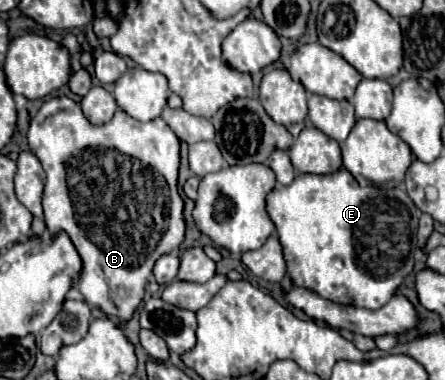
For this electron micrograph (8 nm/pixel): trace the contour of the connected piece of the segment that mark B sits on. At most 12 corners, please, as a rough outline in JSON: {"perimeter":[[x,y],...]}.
{"perimeter":[[52,97],[28,145],[46,229],[124,325],[184,241],[180,139]]}

